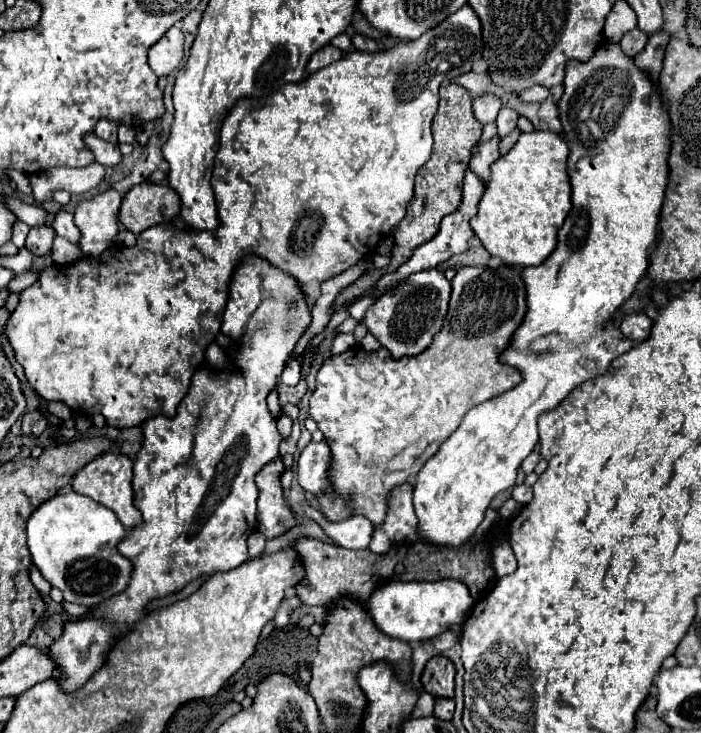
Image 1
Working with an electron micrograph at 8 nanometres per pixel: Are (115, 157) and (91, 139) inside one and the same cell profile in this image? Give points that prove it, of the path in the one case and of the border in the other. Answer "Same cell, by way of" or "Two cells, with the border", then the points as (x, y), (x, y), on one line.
Same cell, by way of (106, 157)

